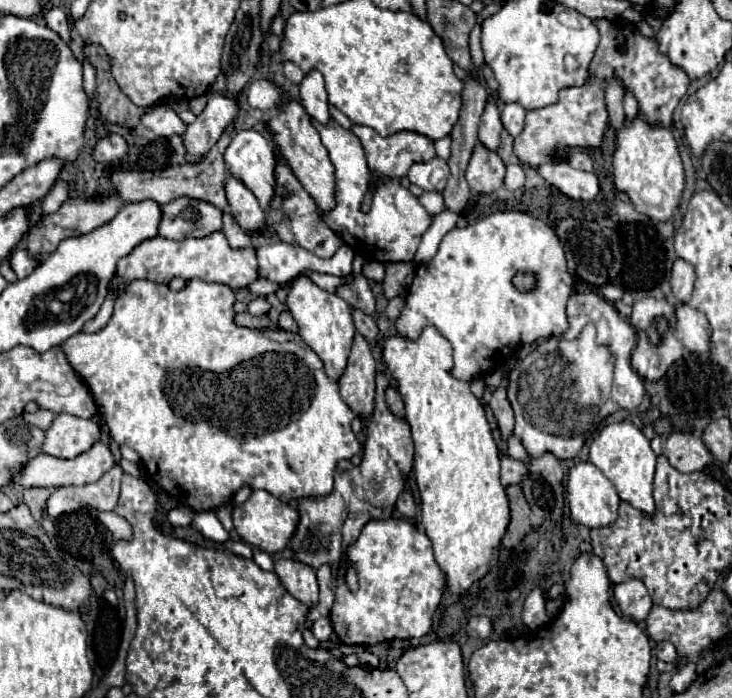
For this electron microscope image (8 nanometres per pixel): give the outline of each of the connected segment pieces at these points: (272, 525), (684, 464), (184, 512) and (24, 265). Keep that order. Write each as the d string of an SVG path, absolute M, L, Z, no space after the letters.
M253 491L243 505L233 509L233 525L239 537L245 543L259 547L265 553L277 553L289 545L293 531L297 529L297 519L299 519L299 513L295 509L291 509L287 503L279 501L267 491Z
M671 433L663 443L663 455L681 473L701 471L713 463L713 455L701 441L701 437L689 433Z
M177 507L177 509L171 509L169 515L167 515L169 523L173 527L183 527L183 525L189 525L191 519L193 519L193 511L187 509L187 507Z
M27 249L13 251L13 255L11 255L11 269L17 273L19 279L27 277L35 267L37 267L37 259L33 255L29 255Z

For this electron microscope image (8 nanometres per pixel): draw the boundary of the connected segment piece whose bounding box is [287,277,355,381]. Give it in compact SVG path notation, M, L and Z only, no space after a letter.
M299 277L291 287L289 287L289 297L287 297L287 307L293 315L293 319L299 325L299 335L301 339L319 355L319 359L325 363L325 373L329 379L339 381L341 373L347 367L347 357L351 351L355 327L353 327L353 317L351 317L351 307L335 293L327 293L319 289L313 281L307 277Z

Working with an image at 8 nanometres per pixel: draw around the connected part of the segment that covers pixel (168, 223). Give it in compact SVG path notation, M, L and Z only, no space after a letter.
M177 197L161 205L159 235L167 239L205 237L221 231L221 209L193 197Z

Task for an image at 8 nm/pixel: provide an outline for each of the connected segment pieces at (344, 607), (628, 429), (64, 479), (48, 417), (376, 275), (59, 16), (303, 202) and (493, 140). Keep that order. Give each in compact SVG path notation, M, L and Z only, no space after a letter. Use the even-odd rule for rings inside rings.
M371 519L357 537L357 543L345 551L347 561L357 571L359 577L359 591L351 593L345 585L345 569L337 569L337 591L335 591L335 605L331 609L331 625L339 639L347 645L365 645L371 647L381 641L391 639L421 639L431 631L433 613L439 607L443 589L445 589L445 575L433 557L431 541L425 533L421 533L413 521L405 519L403 523L393 523L395 519Z
M629 421L621 423L611 423L605 425L599 435L591 441L591 451L589 451L589 461L603 471L603 475L615 485L621 501L629 503L631 507L639 509L645 515L655 513L655 501L653 501L653 473L655 473L655 463L657 455L653 453L649 439L631 425Z
M101 441L95 443L89 451L77 455L75 459L57 459L47 453L39 453L29 459L29 463L23 465L19 475L15 477L15 483L23 487L65 487L65 485L87 485L97 481L105 471L109 471L115 465L115 459L107 445Z
M39 409L37 413L23 413L23 417L25 417L29 423L41 427L43 431L47 431L49 425L51 425L51 421L55 419L55 415L53 415L51 411L45 411L45 409Z
M377 261L367 263L367 265L363 267L363 275L365 275L367 279L373 279L373 281L383 281L383 277L385 277L385 267L383 267L381 263L377 263Z
M51 7L51 9L45 9L43 11L43 19L47 23L49 29L53 29L63 41L69 43L69 21L67 21L67 15L61 7Z
M275 155L277 157L277 167L275 167L275 195L273 195L273 203L269 203L267 209L267 223L269 227L273 227L273 233L289 243L289 245L299 245L303 249L307 249L309 253L321 257L321 259L329 259L341 245L341 237L335 235L323 221L321 211L317 207L317 203L313 201L313 197L303 189L303 185L297 181L297 177L293 175L291 167L285 163L283 155Z
M487 103L485 111L481 115L481 127L479 127L479 139L485 147L489 149L497 149L499 147L499 133L501 133L503 125L499 119L499 107L497 103ZM491 107L491 111L489 111Z

